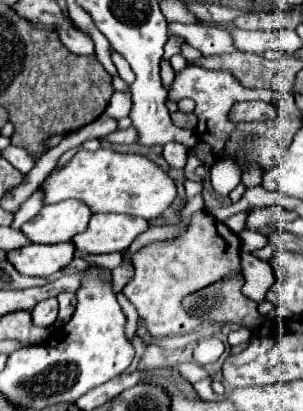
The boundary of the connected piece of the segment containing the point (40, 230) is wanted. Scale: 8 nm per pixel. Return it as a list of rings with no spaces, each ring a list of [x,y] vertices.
[[[67,199],[63,203],[45,205],[31,221],[23,223],[21,231],[31,243],[65,243],[87,229],[91,215],[93,213],[85,203]]]

